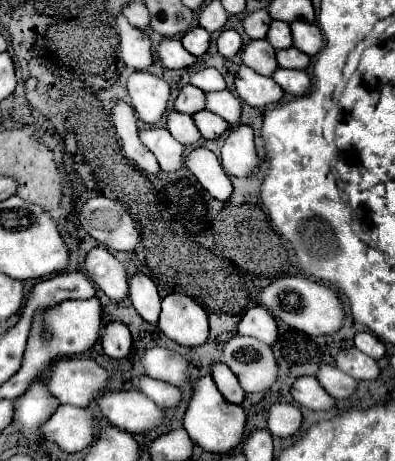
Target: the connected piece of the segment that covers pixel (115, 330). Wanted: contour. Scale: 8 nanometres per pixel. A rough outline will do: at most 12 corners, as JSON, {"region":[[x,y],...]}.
{"region":[[121,322],[107,324],[101,332],[103,352],[125,358],[133,338]]}

